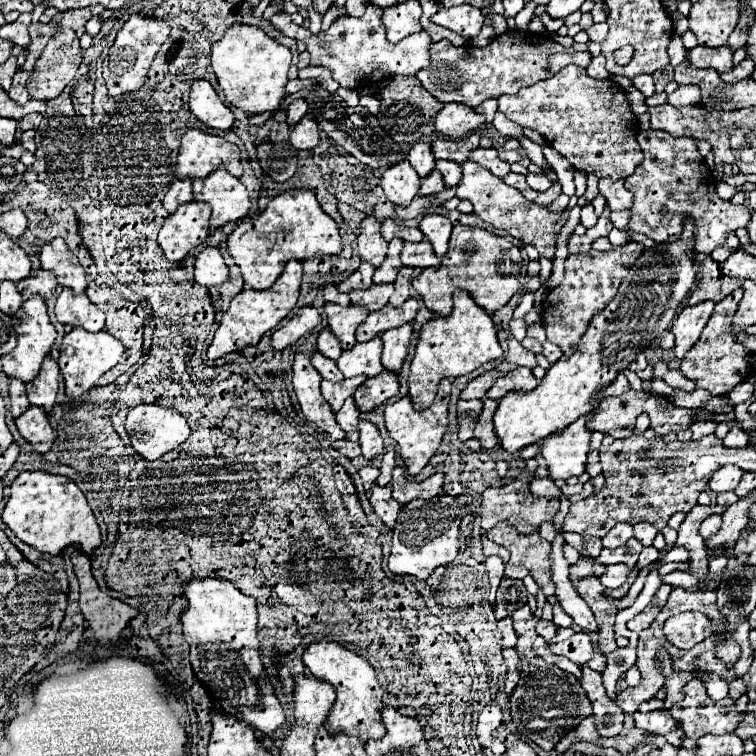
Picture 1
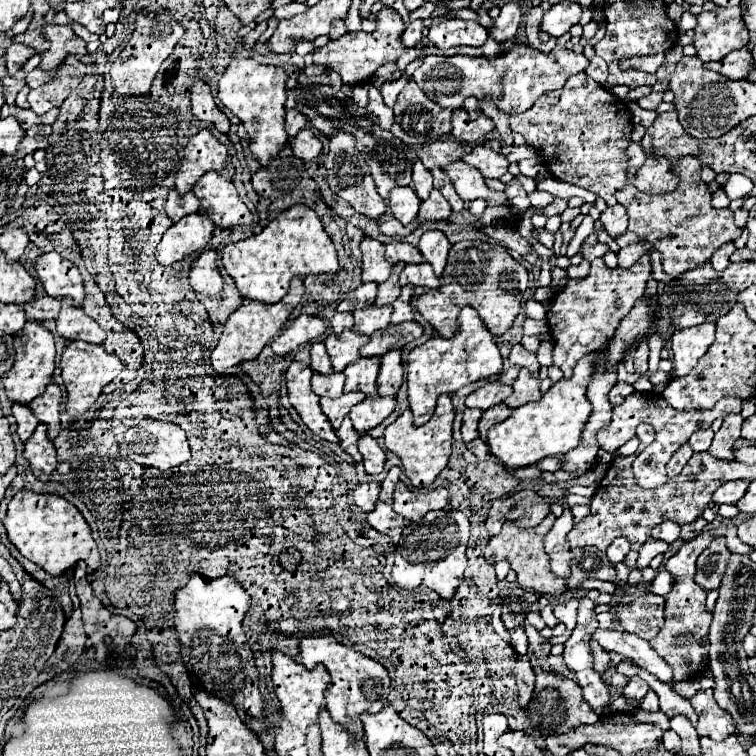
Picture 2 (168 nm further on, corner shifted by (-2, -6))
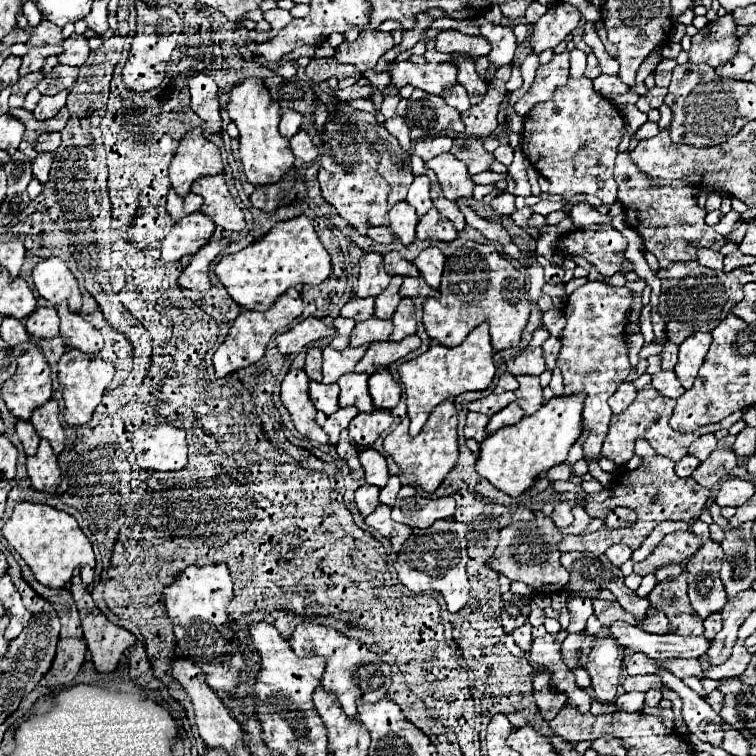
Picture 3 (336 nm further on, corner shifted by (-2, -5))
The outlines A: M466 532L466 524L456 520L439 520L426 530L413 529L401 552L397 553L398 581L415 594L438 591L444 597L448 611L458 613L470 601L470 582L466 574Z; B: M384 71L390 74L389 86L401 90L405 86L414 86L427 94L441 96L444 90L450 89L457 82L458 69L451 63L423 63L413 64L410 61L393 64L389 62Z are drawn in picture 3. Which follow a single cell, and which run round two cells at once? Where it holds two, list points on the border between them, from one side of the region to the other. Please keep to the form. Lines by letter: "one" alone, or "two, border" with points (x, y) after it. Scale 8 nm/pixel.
A: one
B: one

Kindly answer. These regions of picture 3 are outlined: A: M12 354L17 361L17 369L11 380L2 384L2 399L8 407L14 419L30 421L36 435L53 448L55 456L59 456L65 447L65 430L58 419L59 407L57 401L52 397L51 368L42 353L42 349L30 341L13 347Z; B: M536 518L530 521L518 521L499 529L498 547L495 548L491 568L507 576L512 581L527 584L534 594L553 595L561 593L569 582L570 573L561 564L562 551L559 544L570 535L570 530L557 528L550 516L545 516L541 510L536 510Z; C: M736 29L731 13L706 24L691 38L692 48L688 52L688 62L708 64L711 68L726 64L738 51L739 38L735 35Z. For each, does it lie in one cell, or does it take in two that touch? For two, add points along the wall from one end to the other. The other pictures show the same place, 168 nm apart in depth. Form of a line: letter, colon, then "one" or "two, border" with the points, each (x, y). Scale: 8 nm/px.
A: two, border (52, 398), (38, 407), (31, 414), (30, 420)
B: one
C: one

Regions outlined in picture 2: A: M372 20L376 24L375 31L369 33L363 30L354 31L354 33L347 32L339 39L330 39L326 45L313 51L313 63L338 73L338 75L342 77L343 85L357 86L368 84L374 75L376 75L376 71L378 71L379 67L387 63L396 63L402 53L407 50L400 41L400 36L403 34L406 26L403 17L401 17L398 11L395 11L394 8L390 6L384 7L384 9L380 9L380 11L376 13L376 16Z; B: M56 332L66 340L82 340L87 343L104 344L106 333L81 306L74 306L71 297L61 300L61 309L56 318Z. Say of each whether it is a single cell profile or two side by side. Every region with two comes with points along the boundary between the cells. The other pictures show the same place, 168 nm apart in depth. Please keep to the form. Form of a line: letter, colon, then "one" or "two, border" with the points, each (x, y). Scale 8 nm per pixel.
A: one
B: one

